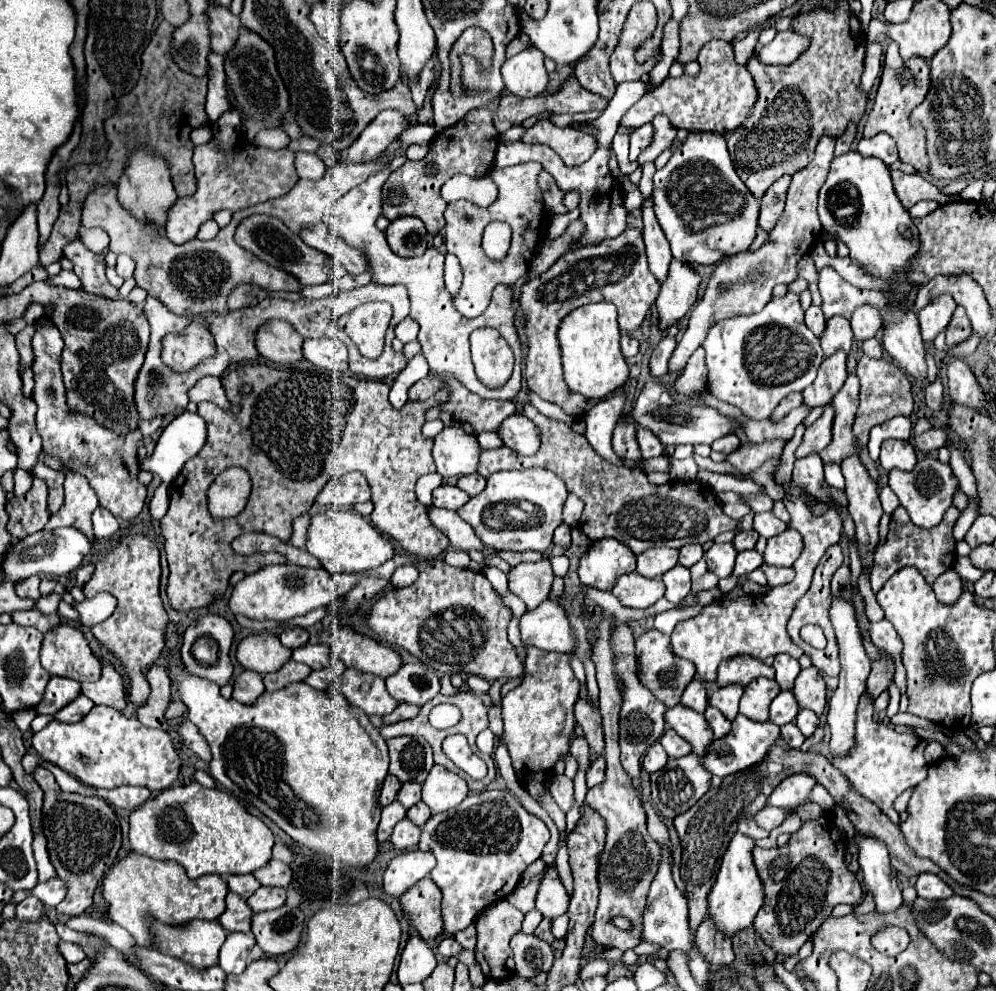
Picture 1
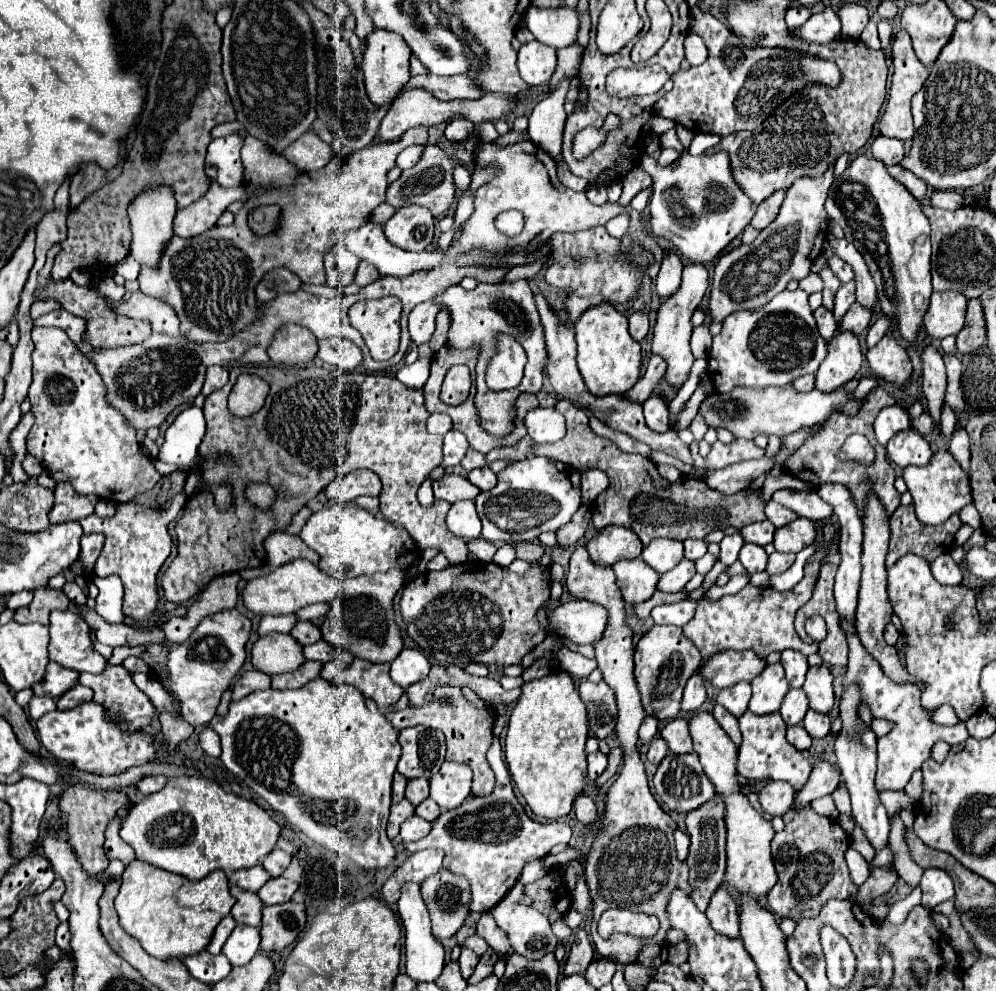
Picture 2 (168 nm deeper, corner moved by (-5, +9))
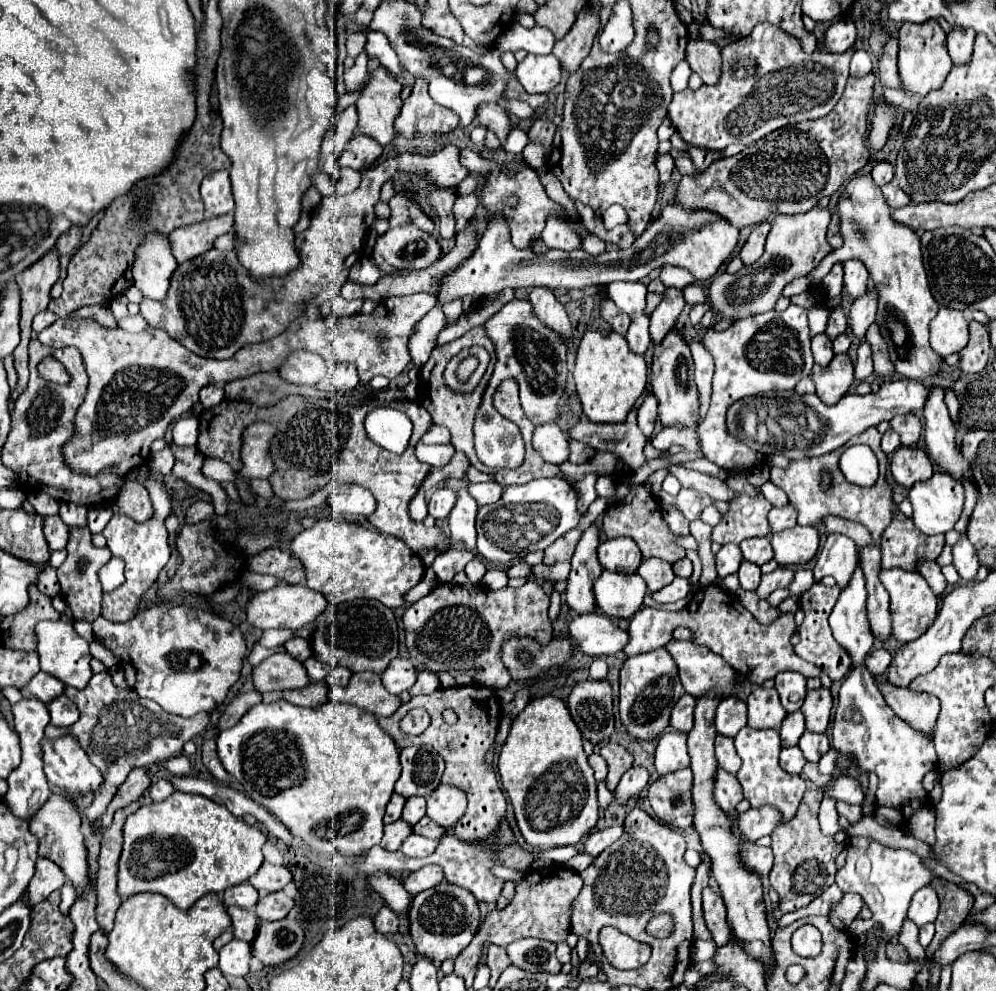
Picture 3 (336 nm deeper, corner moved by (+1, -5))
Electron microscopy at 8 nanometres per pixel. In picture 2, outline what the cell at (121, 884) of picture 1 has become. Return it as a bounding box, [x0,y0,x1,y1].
[115,860,235,960]

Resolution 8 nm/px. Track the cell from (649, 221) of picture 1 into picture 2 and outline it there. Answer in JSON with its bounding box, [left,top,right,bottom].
[655,250,683,300]

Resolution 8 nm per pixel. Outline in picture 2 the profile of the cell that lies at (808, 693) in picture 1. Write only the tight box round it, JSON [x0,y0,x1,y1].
[803,666,833,714]

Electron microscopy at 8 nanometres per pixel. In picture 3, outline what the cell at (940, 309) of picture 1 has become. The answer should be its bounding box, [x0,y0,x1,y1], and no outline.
[931,306,969,358]

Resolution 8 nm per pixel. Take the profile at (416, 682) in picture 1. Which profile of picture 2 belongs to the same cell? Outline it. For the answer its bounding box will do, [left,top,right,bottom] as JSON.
[391,648,431,688]

